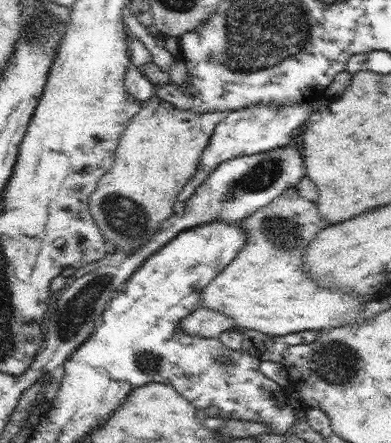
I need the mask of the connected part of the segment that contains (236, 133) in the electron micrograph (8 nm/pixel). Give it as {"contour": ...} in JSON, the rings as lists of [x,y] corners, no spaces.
{"contour":[[[315,98],[307,99],[294,105],[262,105],[259,103],[240,110],[229,111],[225,119],[214,128],[208,145],[201,155],[196,173],[177,195],[178,207],[197,192],[199,185],[202,185],[222,162],[238,156],[269,152],[292,145],[294,131],[304,128],[304,122],[313,118],[311,111],[314,100]]]}

